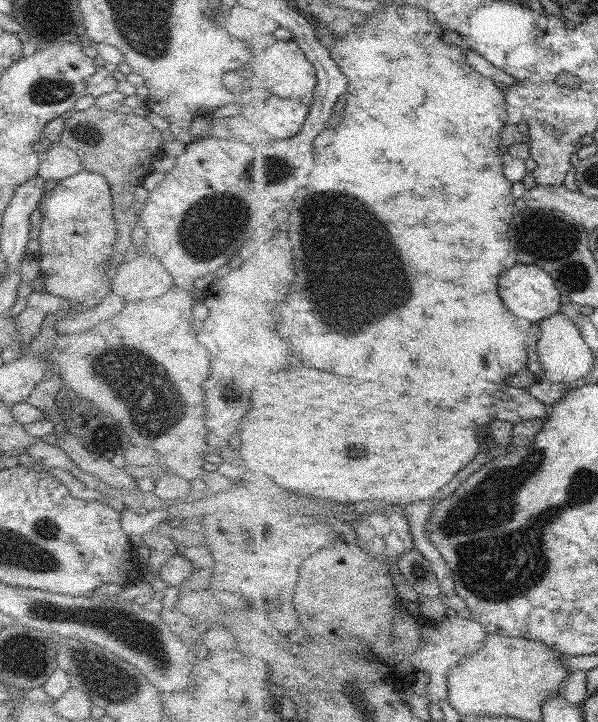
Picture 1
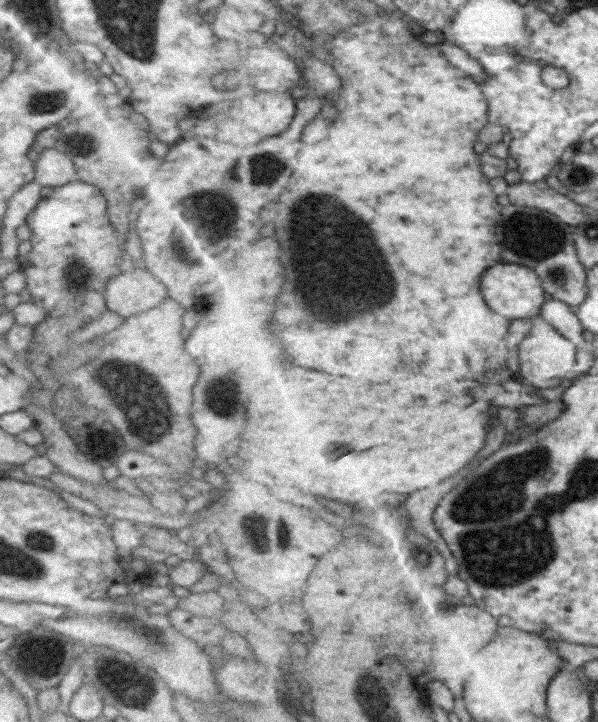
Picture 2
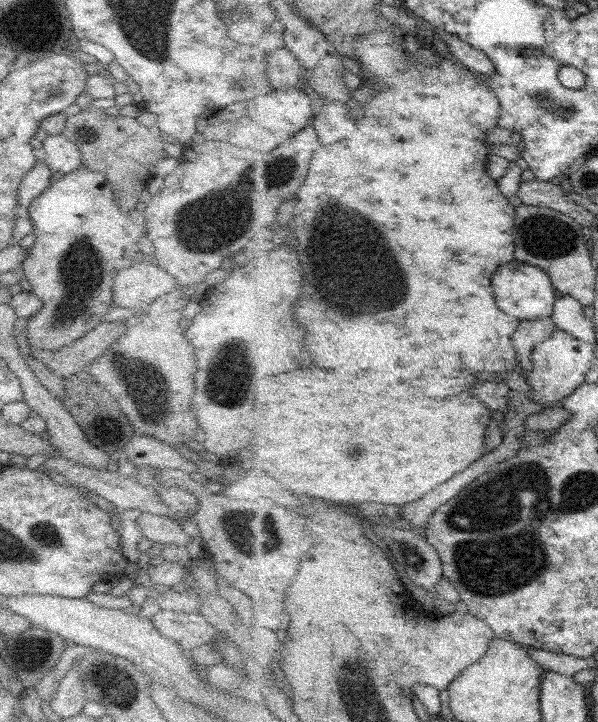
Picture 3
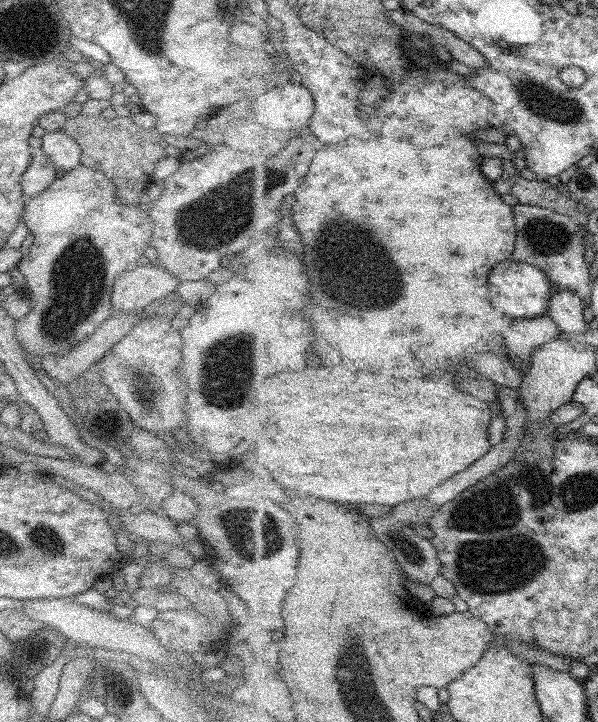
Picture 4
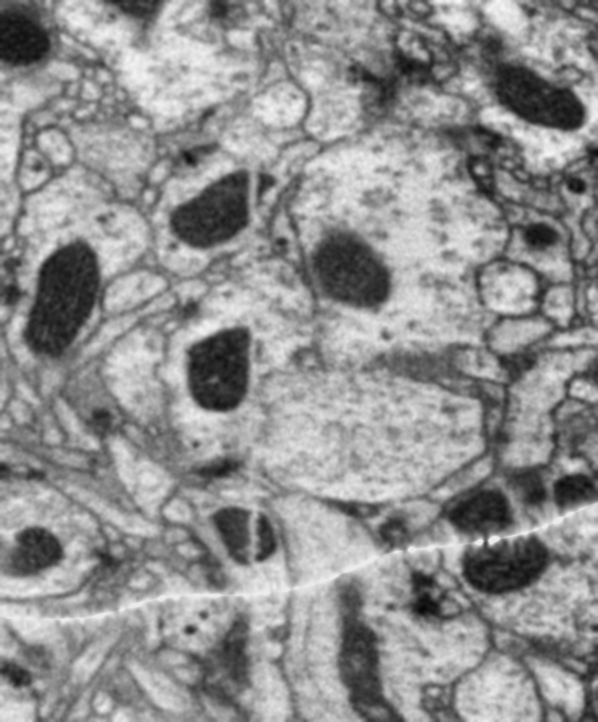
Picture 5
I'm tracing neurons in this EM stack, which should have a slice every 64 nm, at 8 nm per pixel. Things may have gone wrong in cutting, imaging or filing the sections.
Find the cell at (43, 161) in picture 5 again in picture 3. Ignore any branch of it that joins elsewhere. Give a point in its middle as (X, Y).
(33, 183)

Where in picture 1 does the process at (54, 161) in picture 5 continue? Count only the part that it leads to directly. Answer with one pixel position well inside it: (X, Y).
(59, 163)

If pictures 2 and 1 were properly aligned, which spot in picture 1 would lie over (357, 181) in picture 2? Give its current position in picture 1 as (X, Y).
(372, 182)

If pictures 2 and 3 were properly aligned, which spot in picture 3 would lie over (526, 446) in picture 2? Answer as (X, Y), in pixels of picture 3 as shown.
(520, 456)

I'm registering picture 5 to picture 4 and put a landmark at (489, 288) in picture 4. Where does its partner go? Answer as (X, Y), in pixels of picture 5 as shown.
(483, 289)

